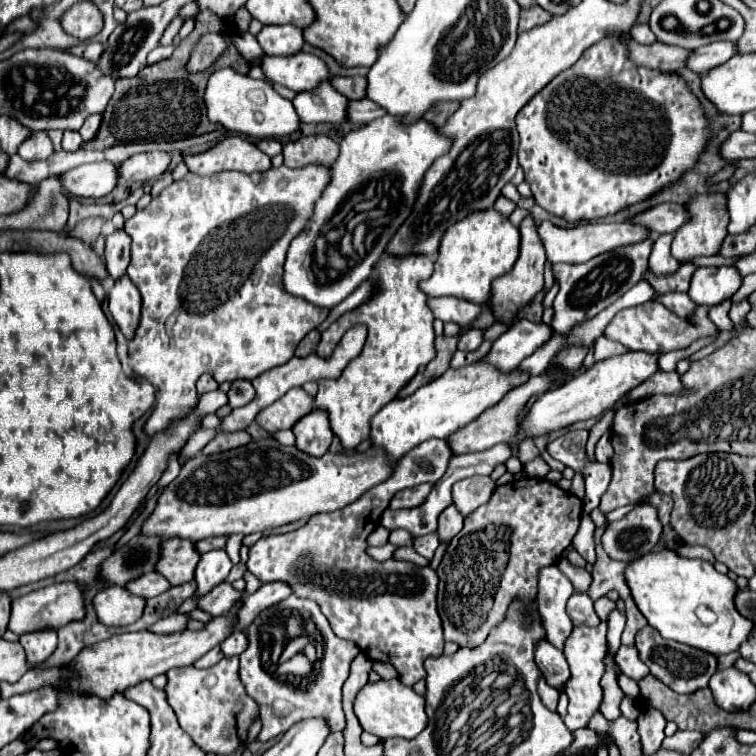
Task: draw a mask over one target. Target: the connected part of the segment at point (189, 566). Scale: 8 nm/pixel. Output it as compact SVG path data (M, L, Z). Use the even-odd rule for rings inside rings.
M170 539L160 545L160 559L156 571L164 575L172 586L181 585L194 579L196 563L200 555L194 549L192 541Z

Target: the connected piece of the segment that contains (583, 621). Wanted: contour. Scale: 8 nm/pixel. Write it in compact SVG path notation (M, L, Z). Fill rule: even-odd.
M574 593L568 599L568 607L566 607L572 623L578 625L588 625L588 627L596 627L600 623L600 617L594 611L594 601L586 595L586 593Z

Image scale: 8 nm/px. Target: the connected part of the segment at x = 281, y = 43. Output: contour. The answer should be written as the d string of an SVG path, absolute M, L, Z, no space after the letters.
M264 25L256 39L266 55L298 53L304 45L302 31L294 25Z

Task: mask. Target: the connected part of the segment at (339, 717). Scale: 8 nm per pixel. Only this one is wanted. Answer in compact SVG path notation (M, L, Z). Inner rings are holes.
M290 595L288 599L278 603L278 607L292 607L298 613L312 615L314 625L318 627L322 639L326 641L326 649L324 649L324 657L320 661L320 673L318 673L316 681L304 689L296 689L294 685L280 683L270 675L270 669L268 669L268 609L262 611L250 623L250 629L246 629L248 649L240 655L240 679L242 679L246 693L258 703L258 711L260 711L260 719L262 719L262 731L260 731L258 739L270 741L272 737L286 733L296 721L302 721L306 717L326 717L330 721L332 731L342 731L344 729L342 685L350 673L350 661L360 653L360 649L356 649L356 645L350 645L350 641L342 641L340 637L334 635L328 619L324 617L324 613L320 611L320 607L314 601Z

